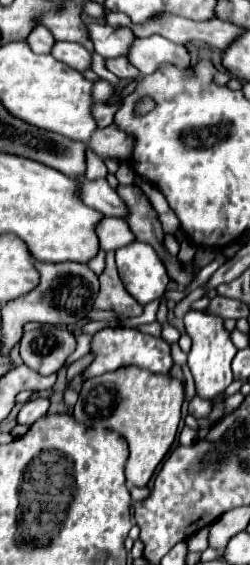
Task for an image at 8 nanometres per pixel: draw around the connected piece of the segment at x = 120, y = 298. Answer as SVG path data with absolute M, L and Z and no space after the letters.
M115 251L107 253L107 265L105 265L105 271L99 275L99 281L101 281L101 289L93 303L95 309L111 309L125 317L143 313L143 305L139 305L133 297L129 297L127 289L123 287L119 275L117 275Z

